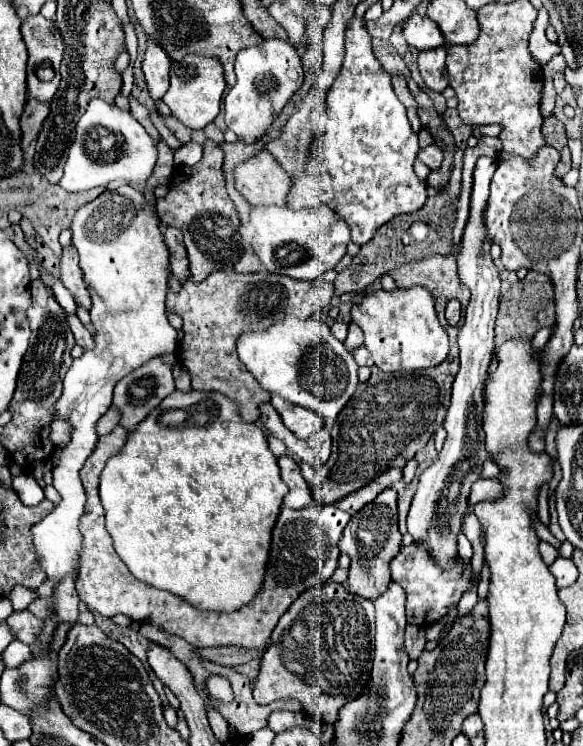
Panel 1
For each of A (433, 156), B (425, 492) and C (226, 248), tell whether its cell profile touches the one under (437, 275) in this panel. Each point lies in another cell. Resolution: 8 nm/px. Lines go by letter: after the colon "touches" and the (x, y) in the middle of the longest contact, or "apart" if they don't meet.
A: apart
B: touches (461, 283)
C: apart

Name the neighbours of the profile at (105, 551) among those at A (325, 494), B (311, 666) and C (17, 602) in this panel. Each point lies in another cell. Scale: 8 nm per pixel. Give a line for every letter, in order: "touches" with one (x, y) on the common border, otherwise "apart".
A: touches (322, 504)
B: touches (285, 612)
C: apart

